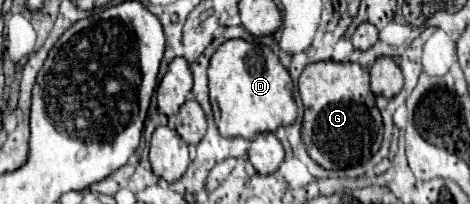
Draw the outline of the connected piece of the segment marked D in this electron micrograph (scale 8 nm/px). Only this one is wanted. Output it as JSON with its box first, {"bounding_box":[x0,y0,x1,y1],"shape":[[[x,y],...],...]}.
{"bounding_box":[209,38,297,140],"shape":[[[241,38],[223,42],[209,64],[209,96],[221,136],[241,136],[253,140],[261,132],[275,132],[279,126],[295,122],[297,104],[289,72],[279,64],[277,54],[263,44]]]}

